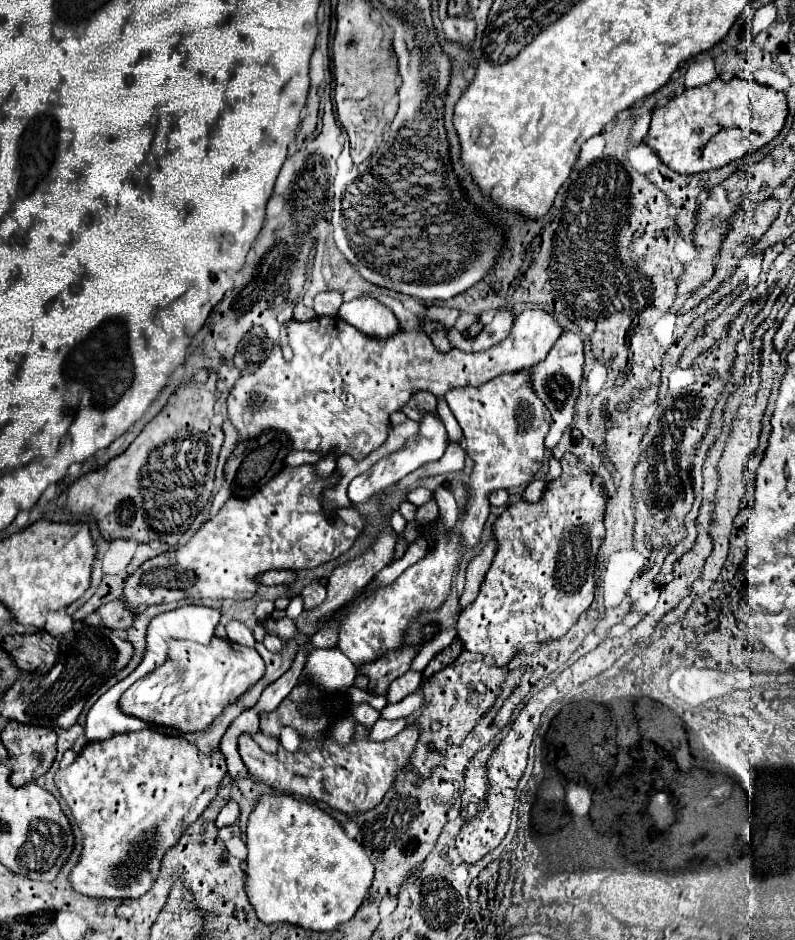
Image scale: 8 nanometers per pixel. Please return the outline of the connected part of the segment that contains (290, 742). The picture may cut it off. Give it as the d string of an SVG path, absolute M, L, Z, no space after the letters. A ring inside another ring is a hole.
M282 728L282 746L288 750L288 752L296 752L300 748L302 740L300 736L296 734L296 730L292 728Z

